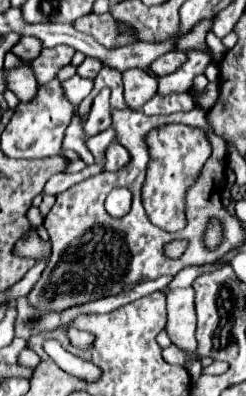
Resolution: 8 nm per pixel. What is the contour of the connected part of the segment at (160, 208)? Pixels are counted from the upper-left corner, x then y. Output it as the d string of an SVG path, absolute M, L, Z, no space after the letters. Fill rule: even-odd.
M166 124L146 134L146 146L150 150L150 162L146 168L146 182L142 186L142 202L150 222L164 230L182 230L186 226L184 194L198 178L204 162L210 158L210 140L206 132L184 124Z

